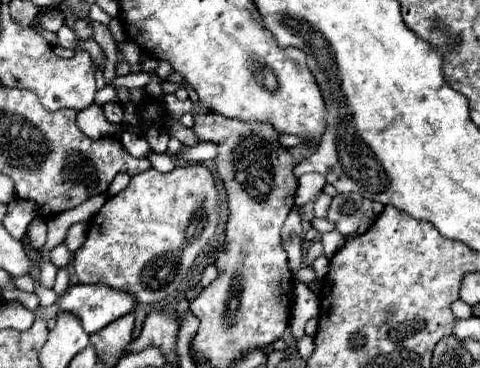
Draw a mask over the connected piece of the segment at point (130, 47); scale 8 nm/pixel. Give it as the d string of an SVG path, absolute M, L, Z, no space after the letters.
M115 41L115 44L117 45L118 49L122 51L126 61L129 63L131 73L139 73L141 69L140 47L133 42L125 42L121 45L121 43Z

